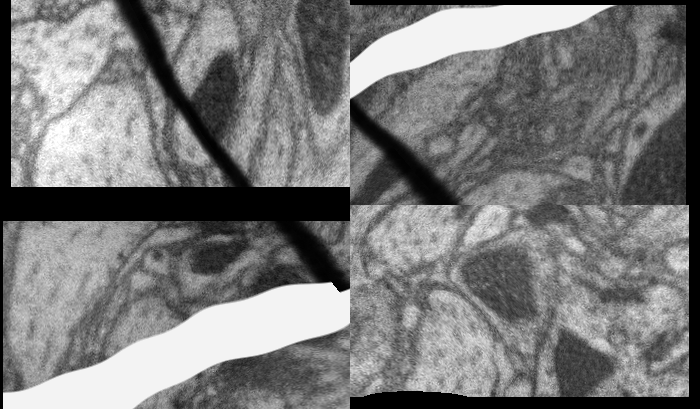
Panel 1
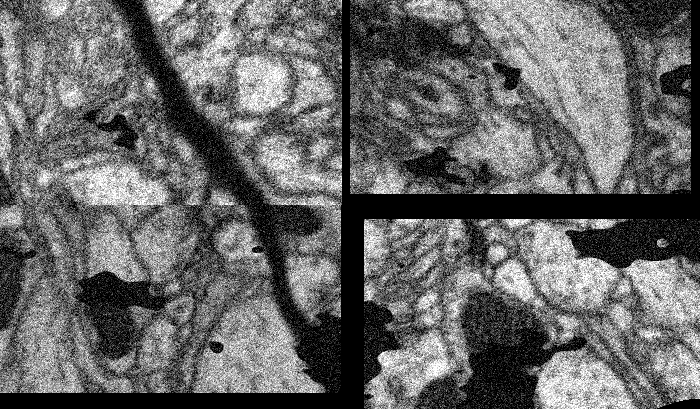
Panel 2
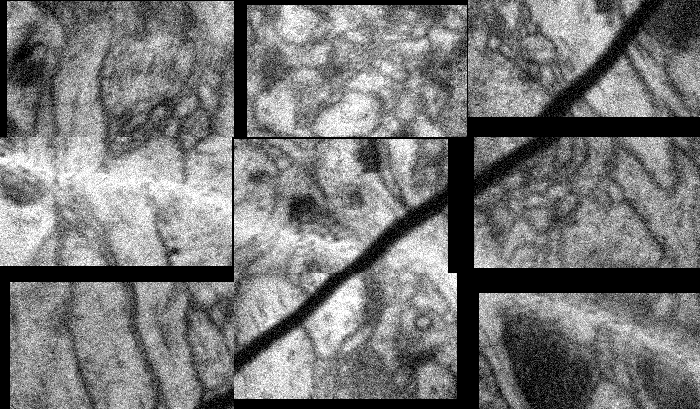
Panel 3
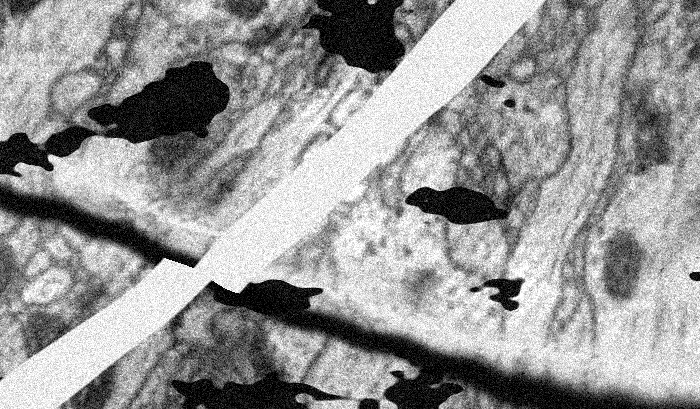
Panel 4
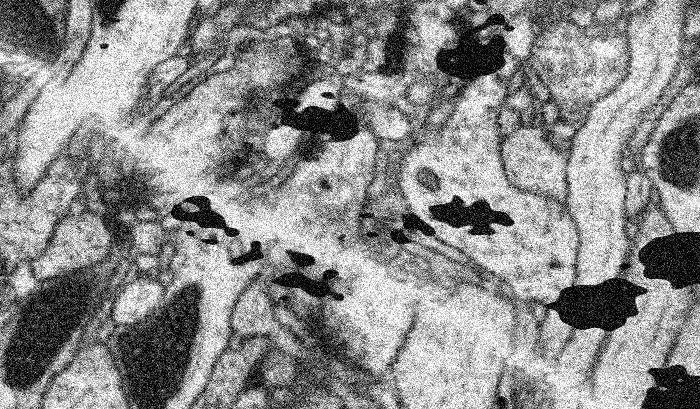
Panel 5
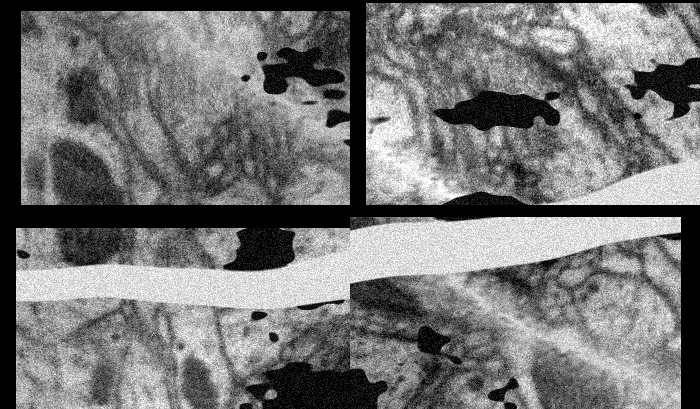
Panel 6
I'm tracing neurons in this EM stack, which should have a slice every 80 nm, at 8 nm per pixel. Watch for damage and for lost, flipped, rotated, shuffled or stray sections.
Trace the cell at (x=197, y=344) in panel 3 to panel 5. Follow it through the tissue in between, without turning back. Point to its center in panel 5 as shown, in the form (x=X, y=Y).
(x=555, y=327)

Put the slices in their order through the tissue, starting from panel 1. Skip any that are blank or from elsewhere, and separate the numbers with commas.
1, 2, 6, 3, 5, 4

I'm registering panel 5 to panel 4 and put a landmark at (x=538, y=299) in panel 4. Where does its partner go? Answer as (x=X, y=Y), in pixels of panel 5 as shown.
(x=607, y=197)

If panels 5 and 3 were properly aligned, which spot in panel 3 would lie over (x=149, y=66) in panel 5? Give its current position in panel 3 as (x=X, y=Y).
(x=561, y=42)

